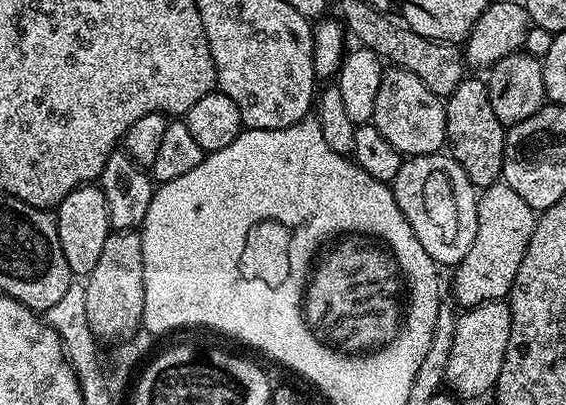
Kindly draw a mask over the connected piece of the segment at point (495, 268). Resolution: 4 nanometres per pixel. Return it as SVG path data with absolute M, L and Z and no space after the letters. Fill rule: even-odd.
M503 180L495 182L493 186L485 186L479 191L476 199L476 207L478 208L478 232L474 236L474 244L470 244L470 252L466 252L466 256L454 268L456 274L452 278L452 294L455 305L460 308L477 306L478 304L486 304L487 302L498 302L507 299L509 292L514 284L514 276L518 276L518 264L522 264L522 256L526 256L526 244L530 244L530 236L534 236L534 228L538 217L537 211L530 208L530 204L526 204L526 200L522 200L522 196L518 196L518 192L514 192L514 188L507 186Z

